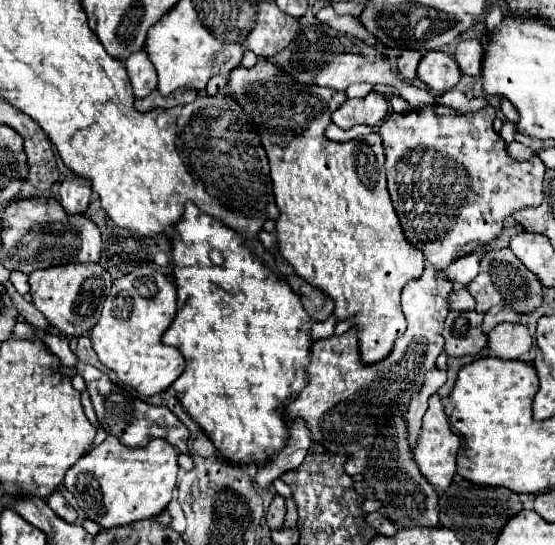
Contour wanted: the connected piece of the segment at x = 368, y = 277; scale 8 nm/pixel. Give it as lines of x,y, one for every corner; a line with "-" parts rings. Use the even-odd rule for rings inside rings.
257,58
253,68
237,66
229,74
229,96
251,118
265,154
271,166
273,194
281,216
277,220
277,244
281,256
295,268
295,272
309,284
317,286
335,300
337,320
355,316
359,326
359,344
363,362
373,364
385,358
393,342
405,332
407,322
401,312
401,288
421,276
425,260
421,250
407,244
399,226
397,214
391,206
391,198
385,182
385,158
379,134
371,134
369,140
333,142
325,136
325,128
331,124
331,112
347,99
345,92
333,92
331,88
319,88
315,84
301,84
287,72
283,72
269,58

